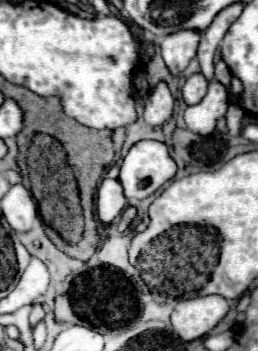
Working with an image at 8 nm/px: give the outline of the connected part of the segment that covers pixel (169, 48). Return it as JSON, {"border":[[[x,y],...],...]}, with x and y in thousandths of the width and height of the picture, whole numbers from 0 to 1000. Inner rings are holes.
{"border":[[[709,83],[694,94],[663,94],[624,111],[624,128],[616,128],[624,157],[632,157],[640,185],[671,219],[686,219],[733,185],[733,174],[756,162],[771,105],[779,100],[764,88]]]}

